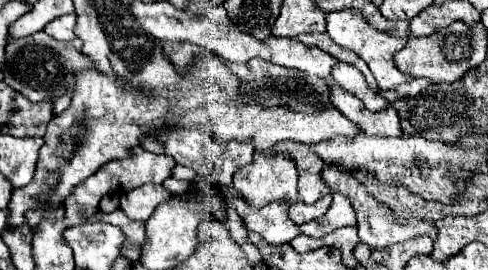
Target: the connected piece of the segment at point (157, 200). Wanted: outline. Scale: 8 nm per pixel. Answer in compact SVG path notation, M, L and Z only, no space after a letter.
M146 184L146 186L140 186L136 190L122 194L120 208L132 220L146 222L152 216L152 212L156 210L156 206L168 202L170 198L172 198L172 194L162 184Z

